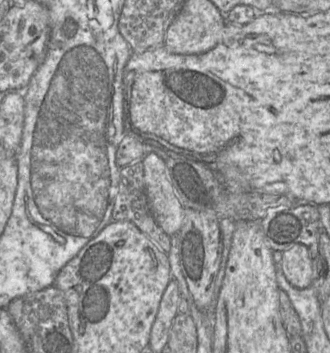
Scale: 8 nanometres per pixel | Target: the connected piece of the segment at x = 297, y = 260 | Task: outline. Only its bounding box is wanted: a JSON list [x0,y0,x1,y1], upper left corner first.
[280,244,313,289]

